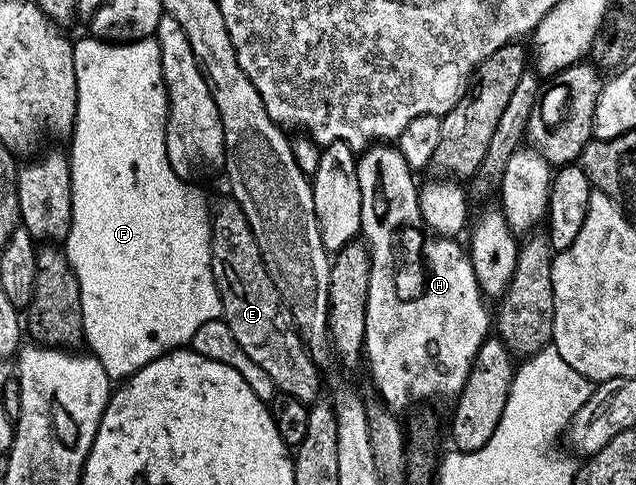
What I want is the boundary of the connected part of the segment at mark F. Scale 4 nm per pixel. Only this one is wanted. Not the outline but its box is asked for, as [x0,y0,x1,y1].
[62,36,220,380]

